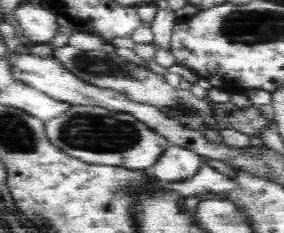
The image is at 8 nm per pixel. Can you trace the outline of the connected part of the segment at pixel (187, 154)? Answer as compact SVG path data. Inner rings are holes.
M167 144L166 149L154 161L151 171L156 177L164 180L186 179L196 173L203 159L182 146Z

